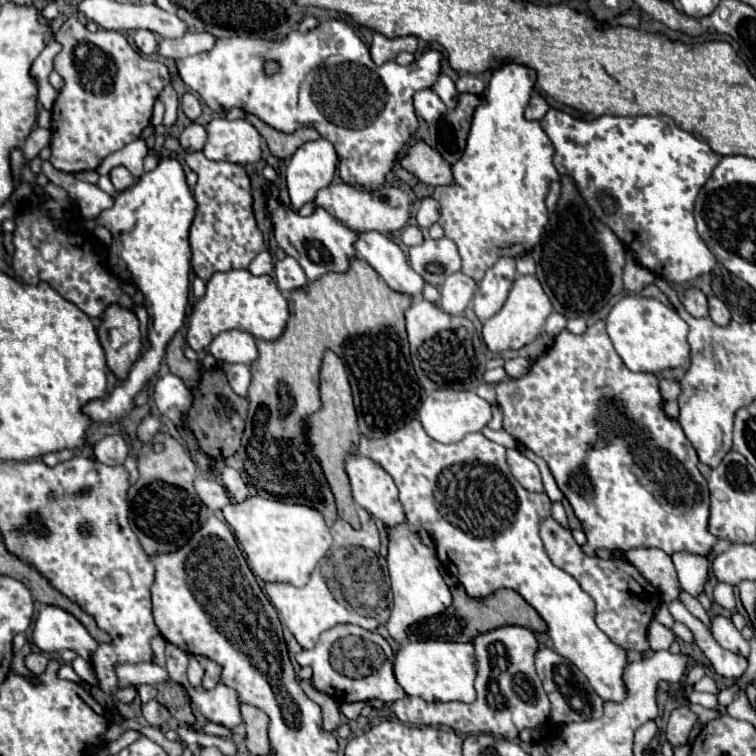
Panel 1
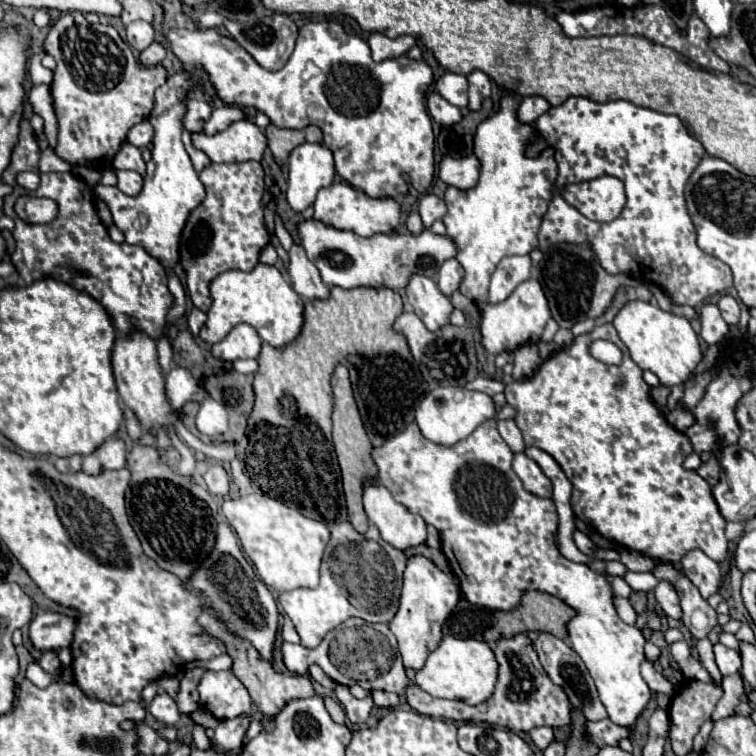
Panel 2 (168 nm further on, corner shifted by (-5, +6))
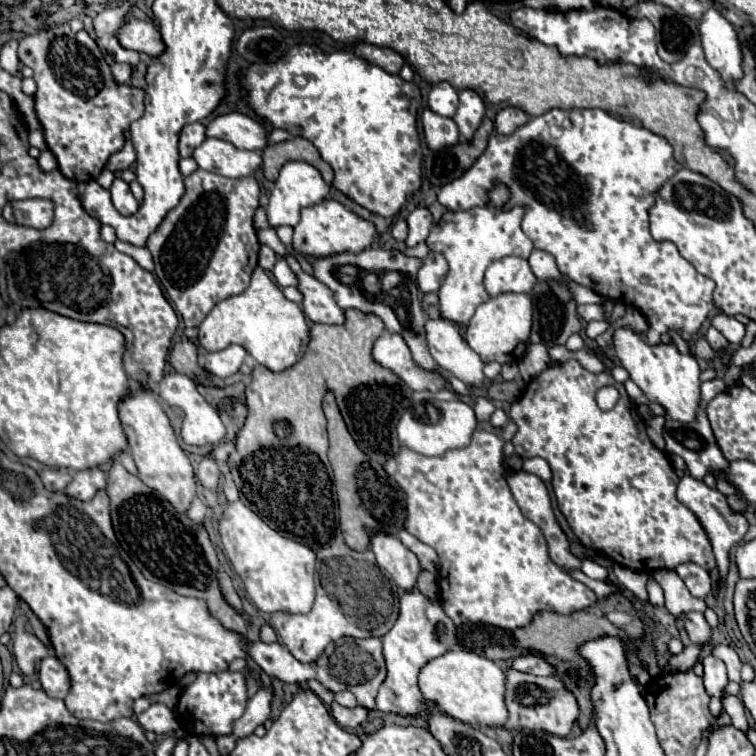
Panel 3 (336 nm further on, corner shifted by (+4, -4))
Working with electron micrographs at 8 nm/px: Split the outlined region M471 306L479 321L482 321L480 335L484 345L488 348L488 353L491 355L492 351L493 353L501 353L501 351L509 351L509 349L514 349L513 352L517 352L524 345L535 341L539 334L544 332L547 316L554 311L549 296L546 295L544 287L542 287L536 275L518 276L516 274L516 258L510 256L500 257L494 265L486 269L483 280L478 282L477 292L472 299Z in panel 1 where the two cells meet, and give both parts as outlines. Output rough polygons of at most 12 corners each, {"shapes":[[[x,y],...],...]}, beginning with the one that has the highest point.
{"shapes":[[[516,258],[486,269],[471,304],[479,321],[502,309],[516,276]],[[517,275],[502,309],[482,322],[488,353],[544,332],[553,311],[536,275]]]}

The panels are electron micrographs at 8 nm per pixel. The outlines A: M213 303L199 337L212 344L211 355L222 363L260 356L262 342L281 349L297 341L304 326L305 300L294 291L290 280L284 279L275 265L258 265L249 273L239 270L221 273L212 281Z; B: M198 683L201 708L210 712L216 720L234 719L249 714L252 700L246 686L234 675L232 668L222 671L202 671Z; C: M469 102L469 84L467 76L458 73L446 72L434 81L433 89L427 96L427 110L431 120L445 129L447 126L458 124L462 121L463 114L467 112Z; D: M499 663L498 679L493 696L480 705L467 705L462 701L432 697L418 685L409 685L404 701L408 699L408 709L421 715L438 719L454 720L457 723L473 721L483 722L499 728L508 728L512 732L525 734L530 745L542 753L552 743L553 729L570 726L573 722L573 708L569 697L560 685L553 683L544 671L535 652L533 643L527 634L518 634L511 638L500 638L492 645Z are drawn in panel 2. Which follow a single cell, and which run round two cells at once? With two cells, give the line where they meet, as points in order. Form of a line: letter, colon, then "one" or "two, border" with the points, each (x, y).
A: two, border (263, 341), (249, 324), (241, 322), (236, 324), (220, 340), (212, 344)
B: one
C: two, border (433, 89), (448, 101), (463, 113)
D: two, border (553, 728), (544, 724), (534, 726), (524, 733)

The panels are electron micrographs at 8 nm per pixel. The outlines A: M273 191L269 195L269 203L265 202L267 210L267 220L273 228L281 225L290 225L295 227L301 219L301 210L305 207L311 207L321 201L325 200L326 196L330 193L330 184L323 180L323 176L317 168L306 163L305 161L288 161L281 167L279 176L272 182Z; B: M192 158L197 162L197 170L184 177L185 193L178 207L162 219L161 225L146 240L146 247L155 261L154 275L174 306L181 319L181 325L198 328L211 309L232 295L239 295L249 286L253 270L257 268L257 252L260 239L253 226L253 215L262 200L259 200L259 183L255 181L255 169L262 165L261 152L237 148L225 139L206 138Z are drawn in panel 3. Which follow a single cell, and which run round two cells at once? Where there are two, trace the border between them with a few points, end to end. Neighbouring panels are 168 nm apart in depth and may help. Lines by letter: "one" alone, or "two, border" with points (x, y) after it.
A: one
B: two, border (198, 168), (200, 167), (204, 170), (230, 177), (254, 175)

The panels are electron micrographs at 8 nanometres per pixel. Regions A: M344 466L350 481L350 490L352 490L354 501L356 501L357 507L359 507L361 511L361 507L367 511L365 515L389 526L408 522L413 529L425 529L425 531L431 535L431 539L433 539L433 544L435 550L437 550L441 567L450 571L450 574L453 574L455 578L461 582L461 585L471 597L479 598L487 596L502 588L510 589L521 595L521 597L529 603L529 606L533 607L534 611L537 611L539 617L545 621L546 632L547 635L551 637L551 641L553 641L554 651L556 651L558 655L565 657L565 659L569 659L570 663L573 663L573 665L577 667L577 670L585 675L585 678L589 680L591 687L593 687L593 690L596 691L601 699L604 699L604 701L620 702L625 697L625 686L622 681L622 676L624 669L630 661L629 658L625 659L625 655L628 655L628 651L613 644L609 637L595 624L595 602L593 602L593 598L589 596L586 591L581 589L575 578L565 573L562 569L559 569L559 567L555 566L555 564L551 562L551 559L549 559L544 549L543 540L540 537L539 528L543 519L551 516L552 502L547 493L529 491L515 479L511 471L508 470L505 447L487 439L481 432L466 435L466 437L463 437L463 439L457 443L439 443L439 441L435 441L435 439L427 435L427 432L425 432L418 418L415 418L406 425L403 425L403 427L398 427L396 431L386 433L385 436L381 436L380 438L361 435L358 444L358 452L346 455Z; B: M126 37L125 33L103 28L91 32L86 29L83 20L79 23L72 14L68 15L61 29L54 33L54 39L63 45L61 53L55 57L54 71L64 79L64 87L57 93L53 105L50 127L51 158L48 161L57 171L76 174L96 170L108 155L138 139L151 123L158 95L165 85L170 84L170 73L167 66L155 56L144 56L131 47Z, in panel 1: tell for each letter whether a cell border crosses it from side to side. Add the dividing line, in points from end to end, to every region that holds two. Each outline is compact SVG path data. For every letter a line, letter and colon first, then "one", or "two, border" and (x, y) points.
A: two, border (357, 452), (375, 460), (388, 473), (396, 486), (398, 501), (402, 506), (406, 521)
B: one

